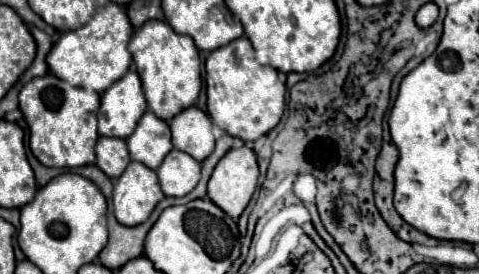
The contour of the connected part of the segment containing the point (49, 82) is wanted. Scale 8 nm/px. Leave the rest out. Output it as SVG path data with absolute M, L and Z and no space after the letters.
M53 73L33 77L19 93L19 107L29 125L29 147L47 167L81 167L95 163L99 93L73 87Z

